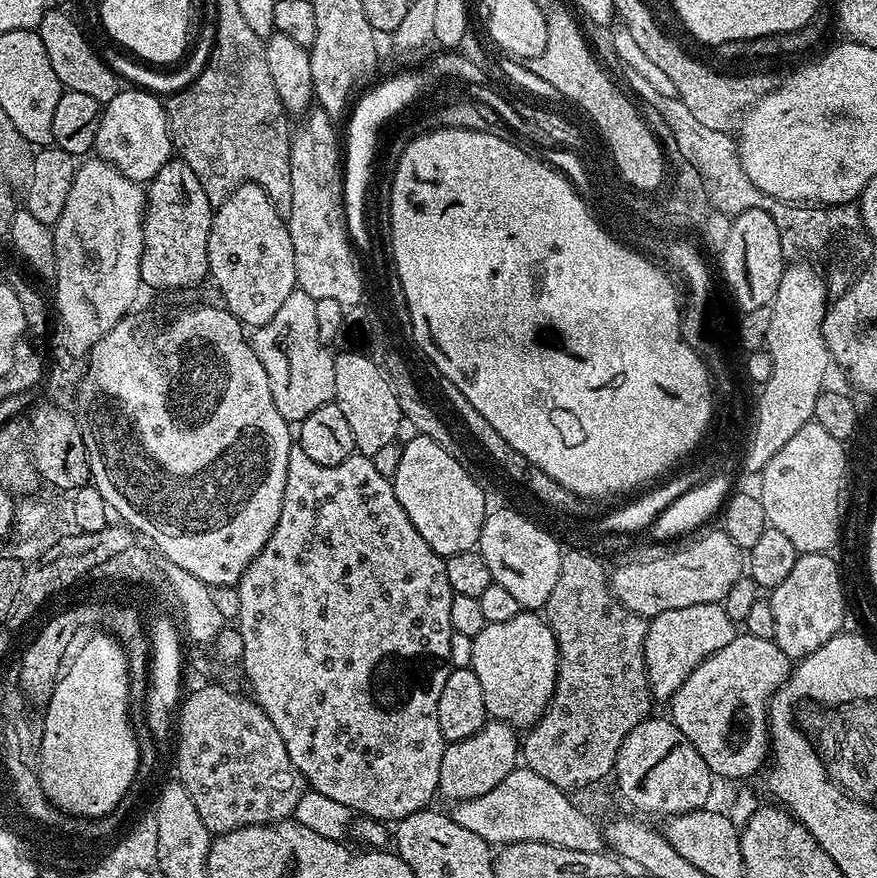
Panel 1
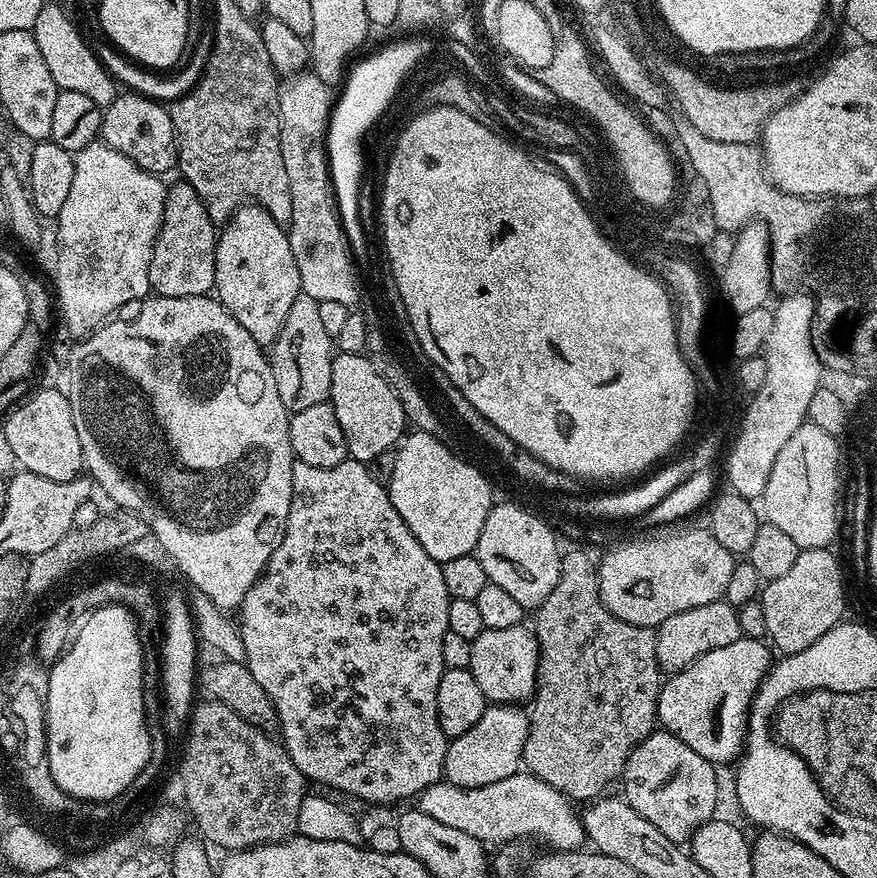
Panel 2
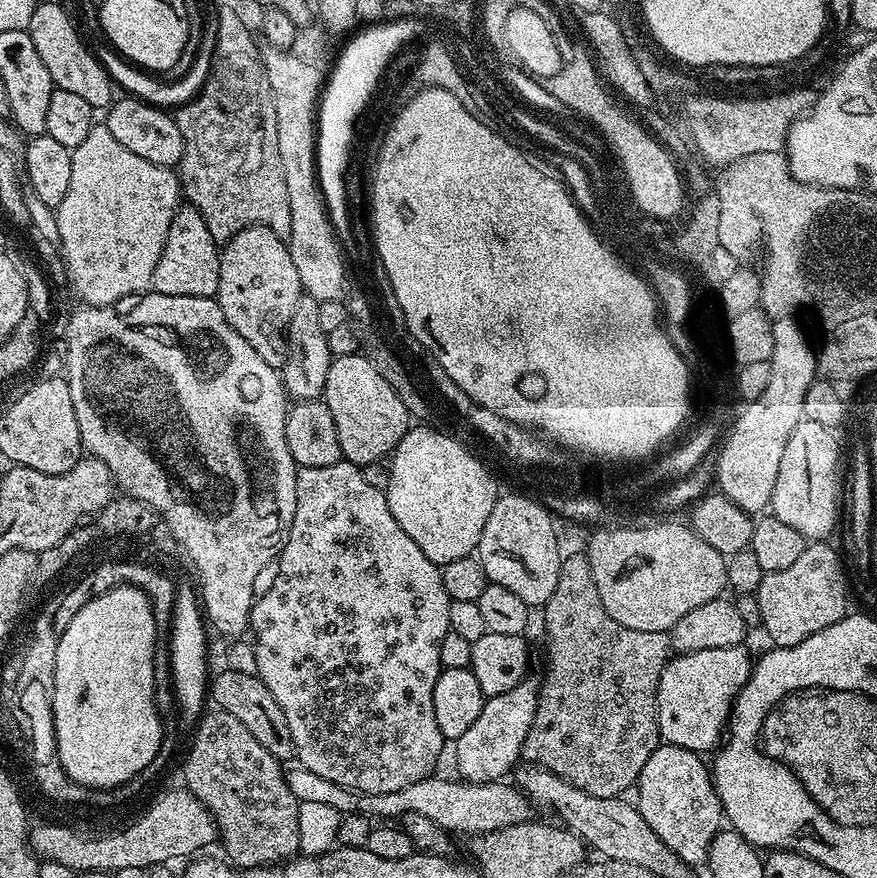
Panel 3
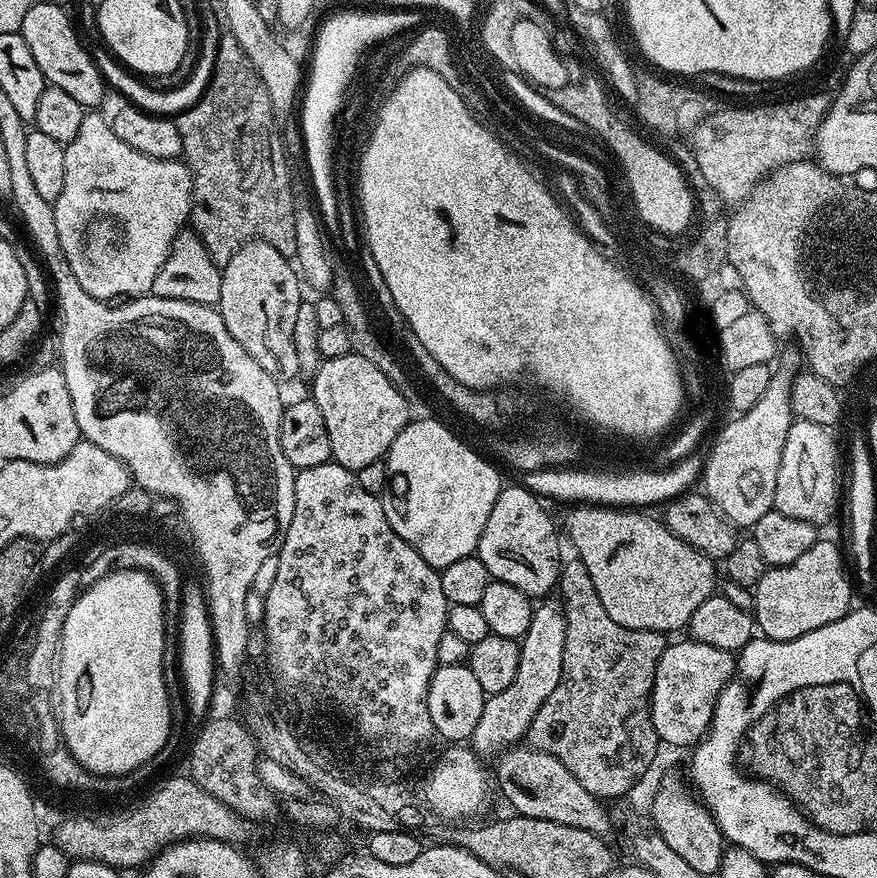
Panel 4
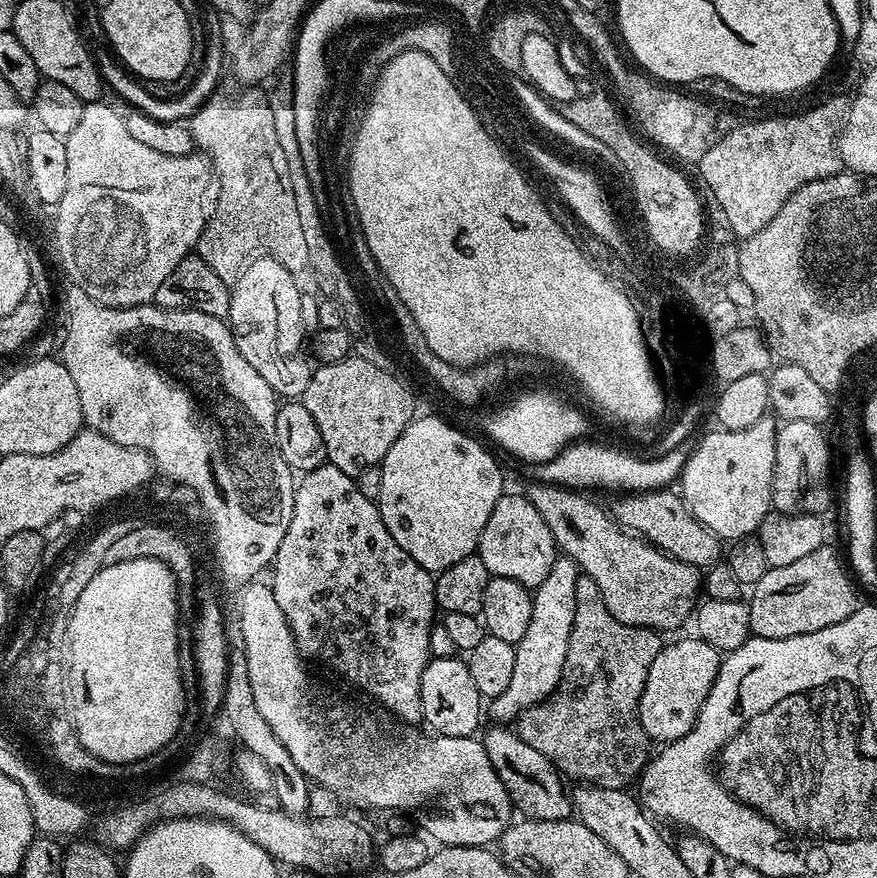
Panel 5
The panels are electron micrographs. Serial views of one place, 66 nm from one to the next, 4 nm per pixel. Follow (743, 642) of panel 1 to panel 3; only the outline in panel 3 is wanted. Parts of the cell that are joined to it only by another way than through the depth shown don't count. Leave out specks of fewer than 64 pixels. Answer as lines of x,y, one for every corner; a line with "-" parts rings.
735,644
725,648
707,648
697,652
676,654
669,659
658,682
656,699
656,721
663,743
673,744
697,754
705,754
704,752
708,751
711,753
721,743
732,715
732,703
736,701
736,695
742,690
742,686
746,686
752,674
754,660
753,657
748,657
746,649
747,647

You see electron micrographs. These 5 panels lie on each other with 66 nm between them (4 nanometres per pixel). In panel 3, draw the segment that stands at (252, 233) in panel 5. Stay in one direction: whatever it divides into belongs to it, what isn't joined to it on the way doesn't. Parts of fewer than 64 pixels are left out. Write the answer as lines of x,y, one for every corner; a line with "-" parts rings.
219,9
218,34
206,82
200,88
198,96
192,97
187,104
181,104
174,112
174,119
178,130
182,130
182,142
184,143
184,157
178,165
183,199
196,208
198,214
202,214
202,218
206,218
206,226
210,226
210,234
220,246
227,244
231,236
238,234
244,228
249,228
251,224
266,226
270,230
274,230
274,234
278,234
281,238
287,238
290,234
290,197
286,194
286,177
282,174
282,158
278,155
278,126
274,114
274,94
270,90
270,78
266,78
261,45
258,43
257,37
254,34
253,36
244,25
243,18
234,9

